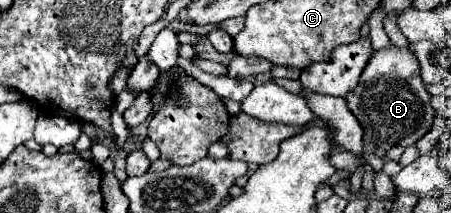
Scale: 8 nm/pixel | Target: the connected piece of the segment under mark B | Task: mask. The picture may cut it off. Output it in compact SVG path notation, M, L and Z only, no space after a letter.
M391 44L373 52L369 58L357 88L345 96L349 110L365 130L363 144L369 150L387 152L393 146L407 148L431 130L435 122L435 110L431 106L431 94L427 92L419 74L419 60L409 48Z

